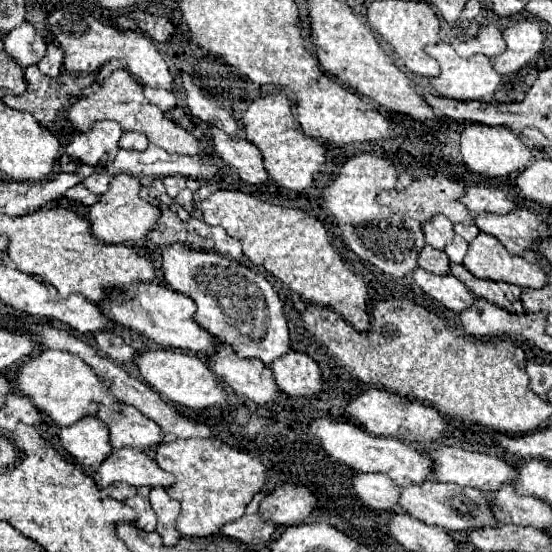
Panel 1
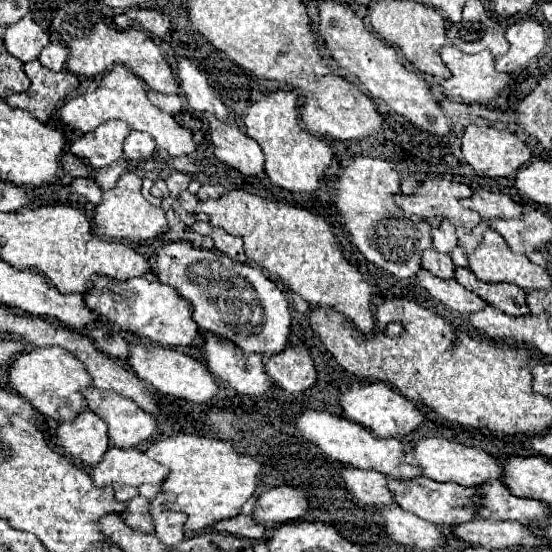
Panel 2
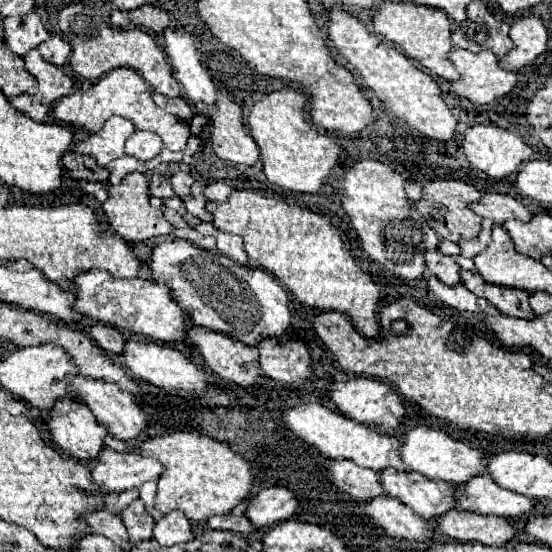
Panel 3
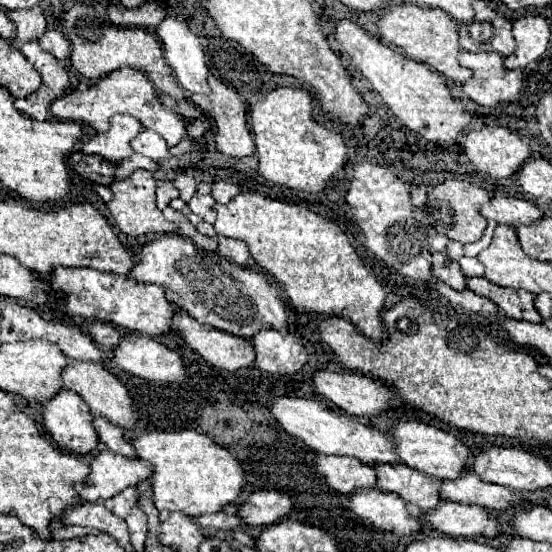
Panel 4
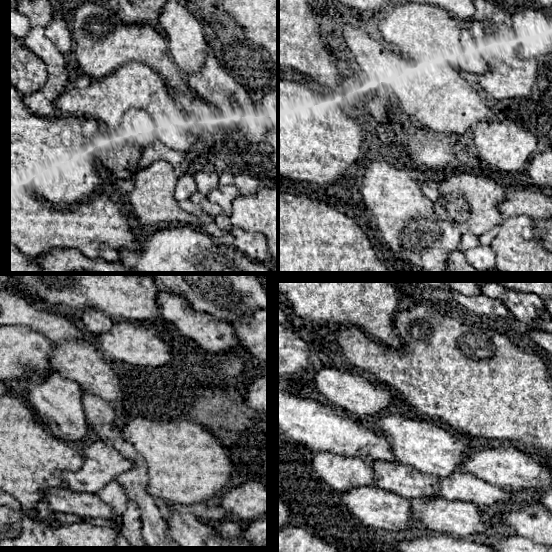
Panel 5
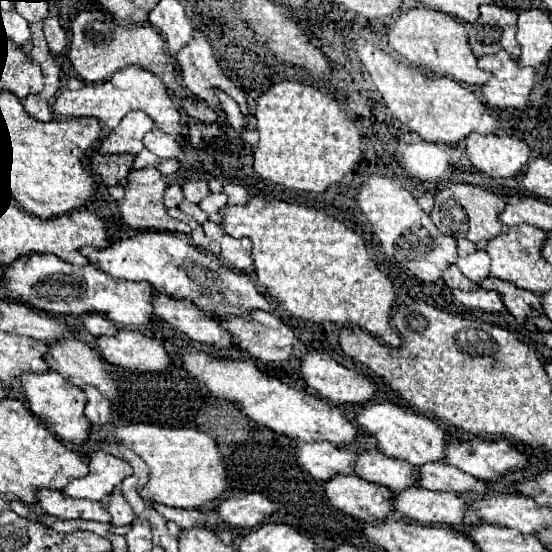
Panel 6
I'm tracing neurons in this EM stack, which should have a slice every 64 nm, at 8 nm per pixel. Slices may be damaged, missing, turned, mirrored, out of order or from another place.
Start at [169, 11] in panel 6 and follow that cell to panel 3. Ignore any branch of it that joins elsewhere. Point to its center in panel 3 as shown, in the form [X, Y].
[181, 48]

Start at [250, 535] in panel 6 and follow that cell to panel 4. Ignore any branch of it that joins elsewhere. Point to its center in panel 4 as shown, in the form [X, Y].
[294, 551]

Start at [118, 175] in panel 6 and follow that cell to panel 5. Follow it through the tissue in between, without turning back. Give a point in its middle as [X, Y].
[124, 162]

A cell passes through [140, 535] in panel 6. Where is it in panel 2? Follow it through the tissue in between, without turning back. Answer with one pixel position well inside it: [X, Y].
[138, 517]

